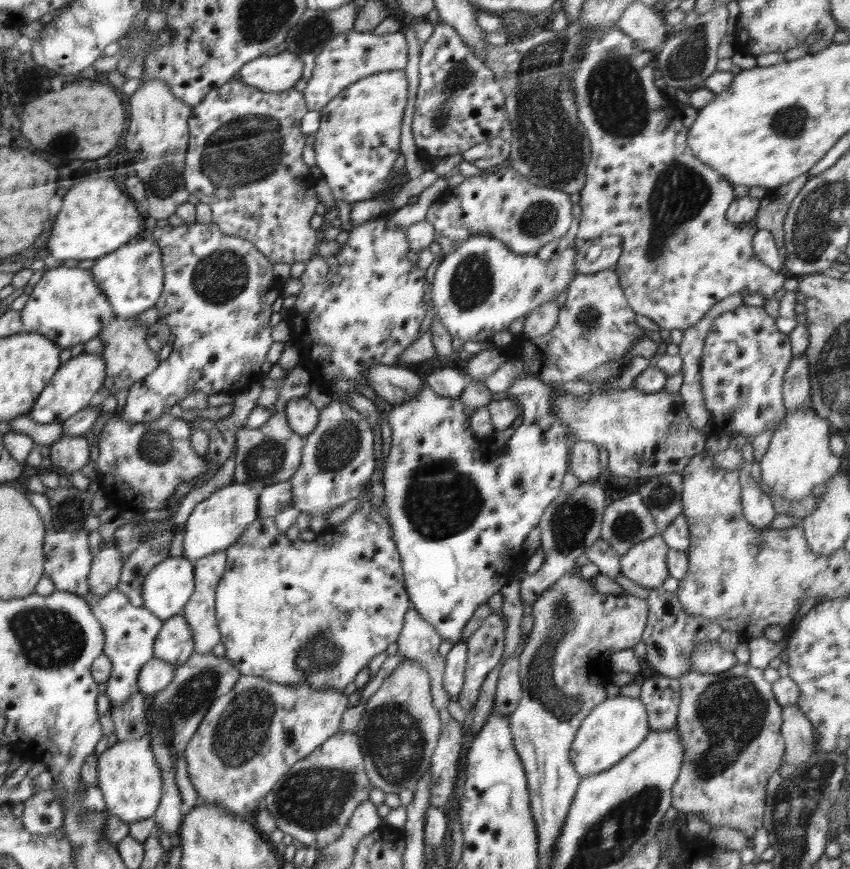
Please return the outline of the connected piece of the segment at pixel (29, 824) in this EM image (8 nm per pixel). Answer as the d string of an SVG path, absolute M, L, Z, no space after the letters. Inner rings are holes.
M52 788L36 791L21 807L23 824L32 834L50 834L58 829L64 820L61 804L56 800Z

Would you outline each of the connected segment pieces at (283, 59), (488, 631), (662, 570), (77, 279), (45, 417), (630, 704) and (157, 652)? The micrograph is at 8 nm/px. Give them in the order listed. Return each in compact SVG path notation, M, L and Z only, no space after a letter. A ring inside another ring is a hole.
M290 52L263 55L244 64L238 78L264 92L278 92L293 87L302 76L304 64Z
M495 612L488 616L465 642L467 645L465 679L458 701L466 714L470 712L472 706L475 706L486 676L496 668L502 658L506 627L504 617Z
M660 535L648 538L620 557L621 573L633 583L655 590L669 577L668 550Z
M61 265L48 270L38 280L29 296L24 308L19 311L22 318L21 332L44 335L48 337L48 340L55 341L61 349L71 349L76 344L96 338L104 326L108 326L108 323L116 318L115 310L112 308L107 294L100 288L99 282L96 282L94 274L89 270L82 270L82 268L68 268L68 266Z
M82 352L76 357L70 357L67 362L56 371L51 383L44 388L35 403L34 410L28 412L32 419L40 424L61 424L72 414L84 410L92 400L97 398L97 393L102 388L107 377L107 363L102 355Z
M620 694L615 698L608 697L582 720L571 745L570 762L581 777L604 772L638 748L648 732L648 716L640 698Z
M182 614L163 621L154 643L154 659L166 660L174 666L182 666L194 650L192 628Z

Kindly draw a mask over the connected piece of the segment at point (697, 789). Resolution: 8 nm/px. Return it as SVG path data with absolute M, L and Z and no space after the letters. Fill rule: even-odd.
M736 664L727 671L716 674L700 674L700 672L690 670L688 673L682 675L679 683L681 684L680 702L675 726L677 732L680 732L680 736L682 736L681 744L685 750L684 760L680 767L678 778L672 787L671 806L676 808L678 812L684 814L688 812L699 812L712 827L729 826L730 828L736 828L740 830L740 832L743 832L751 842L754 832L762 827L764 822L765 798L767 795L766 784L768 784L768 778L778 770L780 760L783 759L785 752L785 743L781 735L782 707L776 702L771 688L772 683L763 677L762 669L754 668L750 666L750 664Z

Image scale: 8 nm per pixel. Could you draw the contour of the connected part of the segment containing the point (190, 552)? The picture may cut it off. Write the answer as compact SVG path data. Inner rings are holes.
M231 482L220 488L194 508L184 526L183 556L193 560L216 551L225 551L247 530L258 517L259 492L246 484Z

